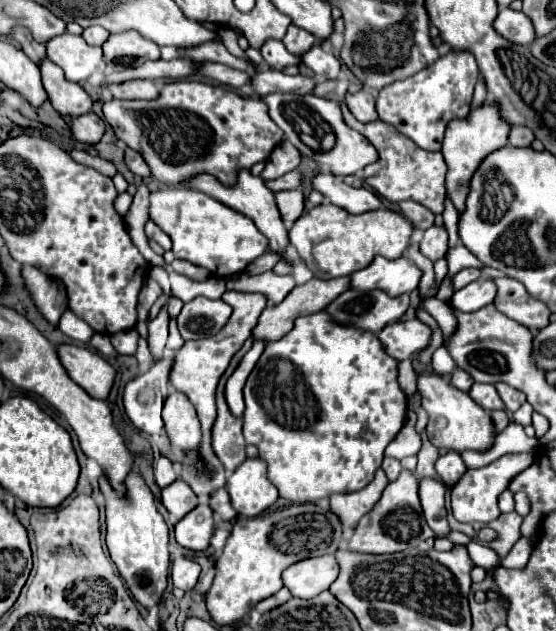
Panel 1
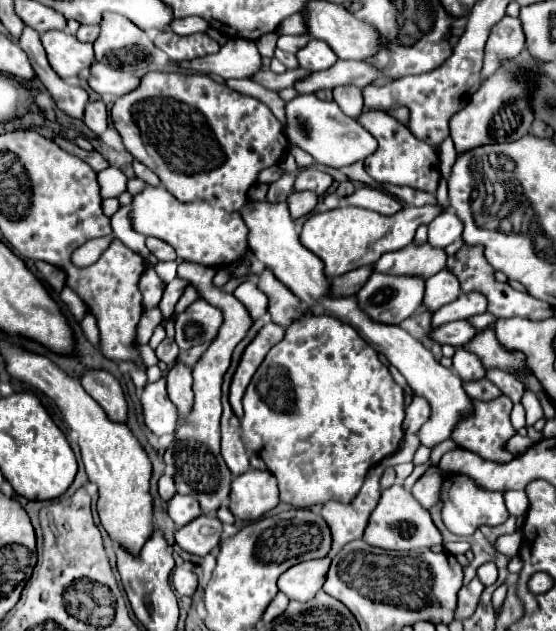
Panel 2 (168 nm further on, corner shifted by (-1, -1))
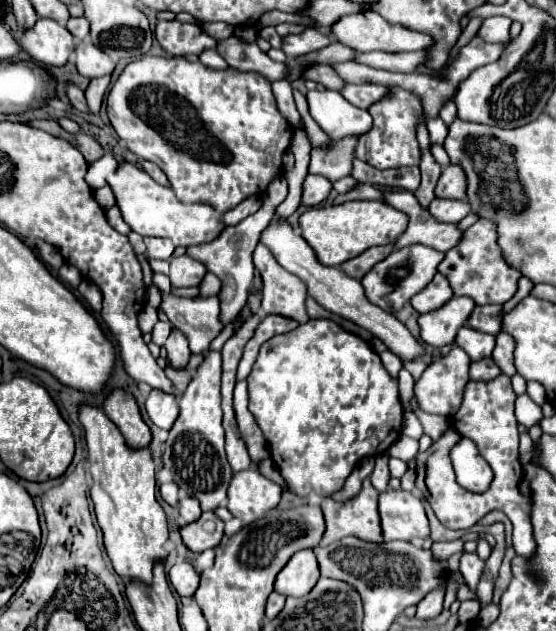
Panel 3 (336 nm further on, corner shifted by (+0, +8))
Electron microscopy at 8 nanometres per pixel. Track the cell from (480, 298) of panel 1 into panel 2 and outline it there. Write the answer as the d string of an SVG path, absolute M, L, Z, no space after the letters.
M462 293L456 301L440 307L432 315L432 327L444 325L448 321L456 321L456 319L466 319L476 313L486 313L486 297L482 297L482 293Z

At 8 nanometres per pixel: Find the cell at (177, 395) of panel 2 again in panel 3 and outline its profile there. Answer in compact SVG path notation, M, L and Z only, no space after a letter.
M171 328L171 334L165 342L165 348L167 348L167 354L169 354L169 362L175 370L183 370L189 356L191 356L191 350L187 346L187 338L183 332L179 332L179 328Z

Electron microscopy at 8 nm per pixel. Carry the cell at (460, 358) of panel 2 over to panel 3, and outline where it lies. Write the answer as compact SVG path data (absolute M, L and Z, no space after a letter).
M463 326L459 330L459 334L457 334L455 344L461 346L469 354L469 358L475 362L475 360L491 356L491 352L495 348L495 336L479 332L479 330L473 330L469 326Z

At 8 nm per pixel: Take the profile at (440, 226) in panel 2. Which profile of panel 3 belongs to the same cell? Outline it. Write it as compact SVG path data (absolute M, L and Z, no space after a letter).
M433 198L429 204L429 212L439 220L439 222L461 222L469 212L469 202L467 200L449 200L449 198Z

